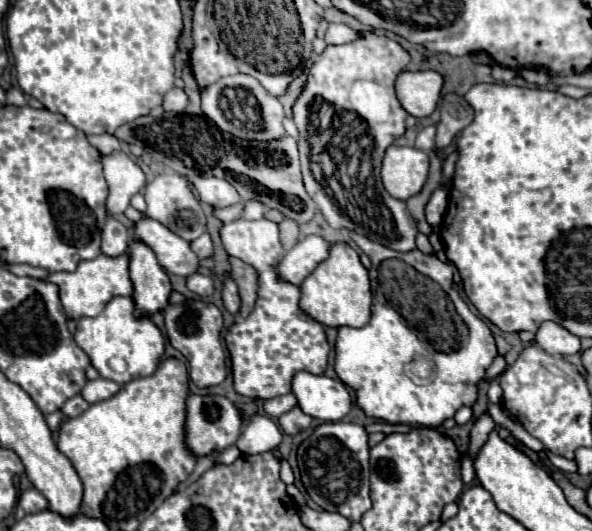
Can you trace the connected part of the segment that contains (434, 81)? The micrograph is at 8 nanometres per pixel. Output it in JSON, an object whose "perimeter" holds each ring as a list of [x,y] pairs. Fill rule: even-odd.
{"perimeter":[[[404,71],[396,79],[396,97],[406,113],[428,117],[438,105],[442,75],[436,71]]]}

